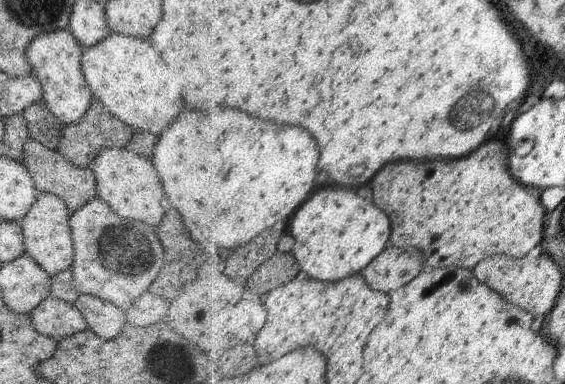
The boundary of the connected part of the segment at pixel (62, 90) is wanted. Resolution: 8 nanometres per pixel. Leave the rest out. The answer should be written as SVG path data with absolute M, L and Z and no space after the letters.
M67 29L38 35L31 40L26 51L33 75L37 76L43 88L41 101L55 117L59 117L63 125L79 123L93 102L92 91L81 69L84 52L83 47Z

